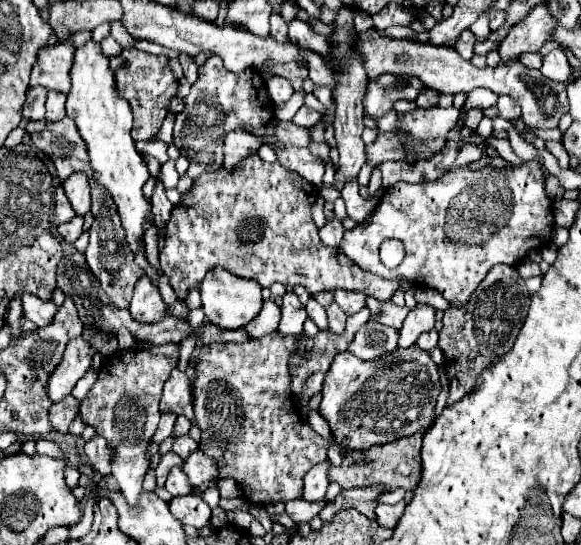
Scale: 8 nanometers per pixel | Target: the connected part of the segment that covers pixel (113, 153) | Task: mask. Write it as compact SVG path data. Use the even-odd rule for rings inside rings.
M88 41L84 47L78 47L74 55L74 69L70 71L70 77L72 77L72 89L66 101L66 115L74 119L82 139L86 141L86 149L90 155L90 167L94 171L94 181L100 187L104 187L106 193L116 203L122 227L126 231L126 243L130 245L134 253L134 261L146 271L146 275L158 287L160 273L156 267L150 265L146 257L146 245L144 245L144 223L154 225L152 205L144 197L144 191L142 191L144 183L150 179L150 173L130 137L132 109L116 93L114 73L110 73L108 57L102 55L98 43Z

